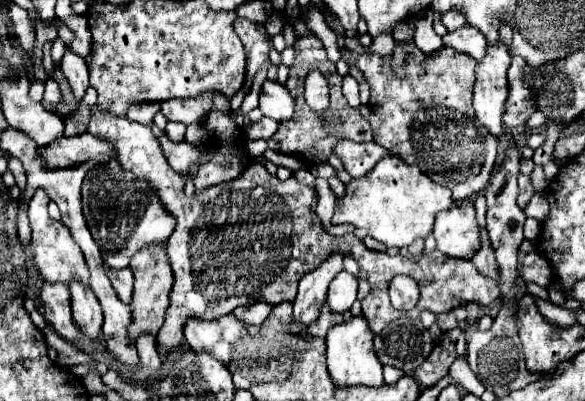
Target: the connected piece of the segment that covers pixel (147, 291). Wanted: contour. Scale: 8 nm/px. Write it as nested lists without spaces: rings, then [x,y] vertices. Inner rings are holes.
[[[158,247],[158,251],[138,251],[130,263],[130,269],[134,271],[134,295],[130,303],[130,313],[132,313],[132,323],[128,325],[128,339],[134,343],[140,335],[152,335],[160,331],[164,323],[164,313],[168,307],[168,293],[174,283],[170,275],[170,265],[166,263],[166,249]]]

